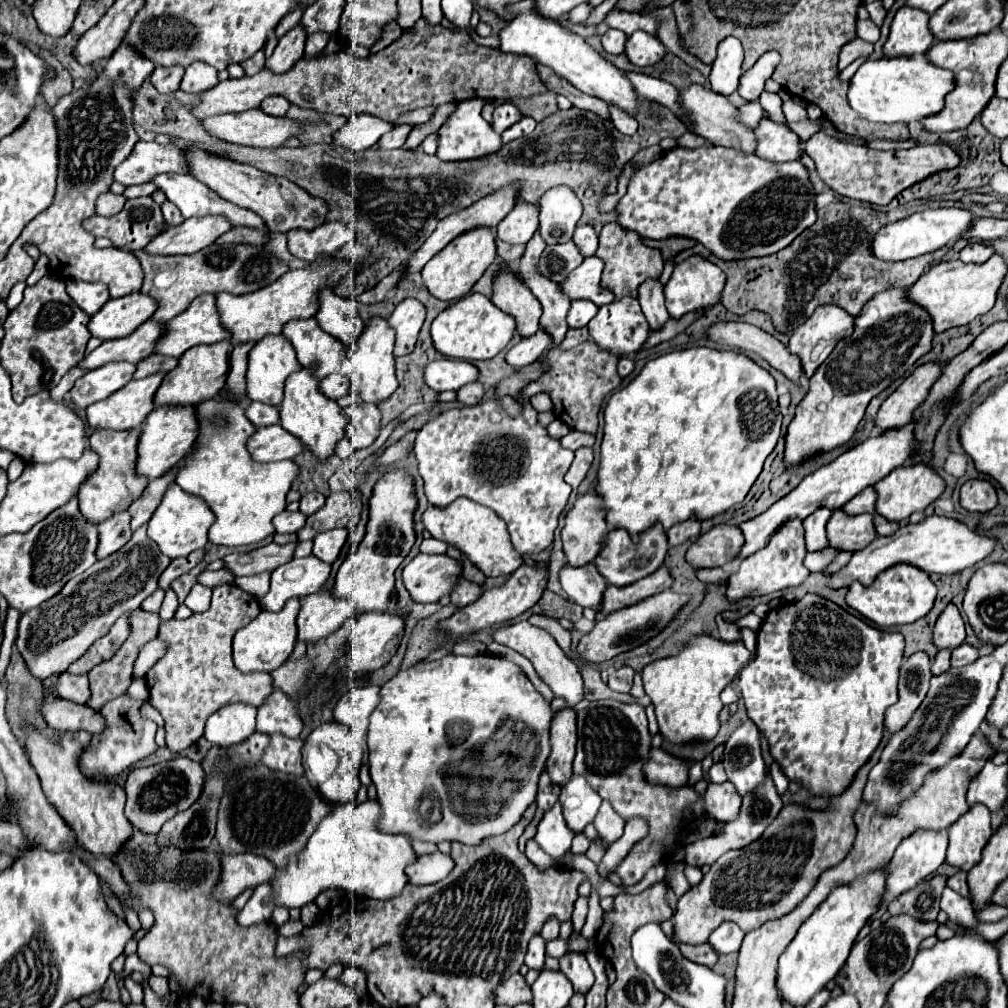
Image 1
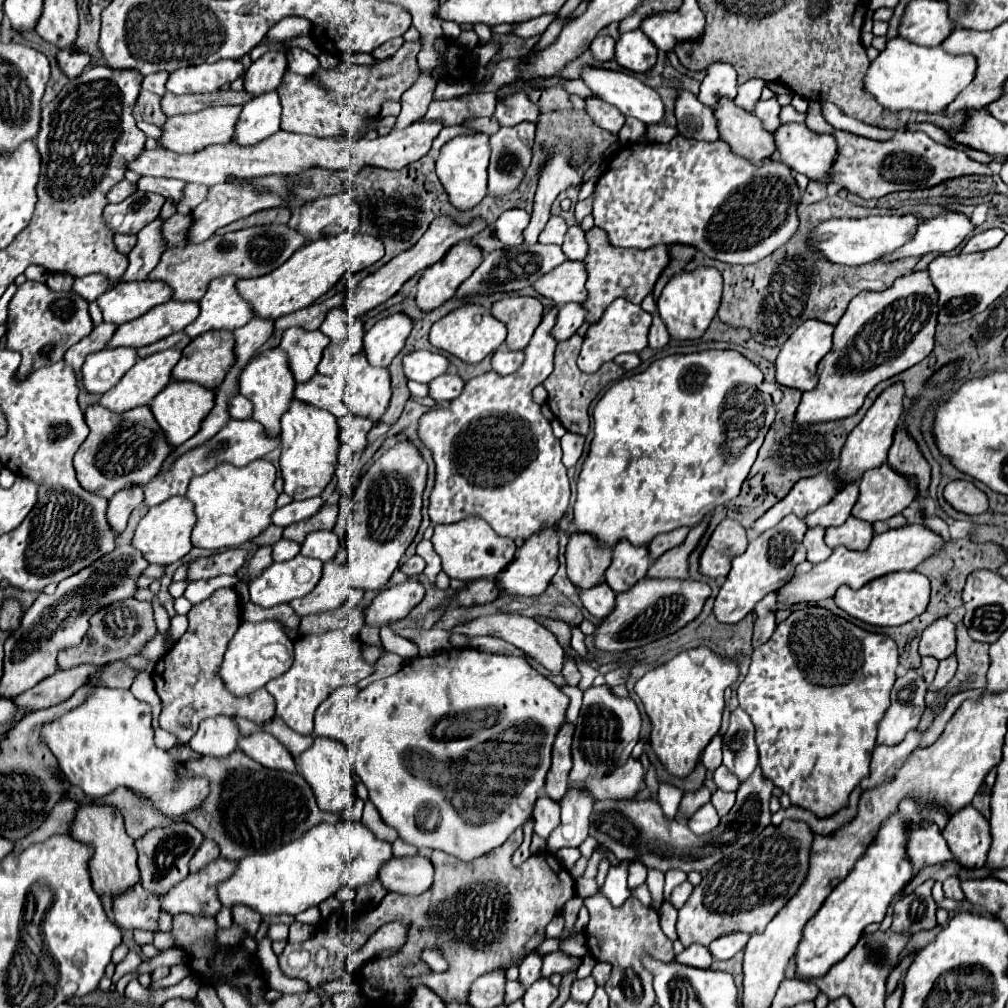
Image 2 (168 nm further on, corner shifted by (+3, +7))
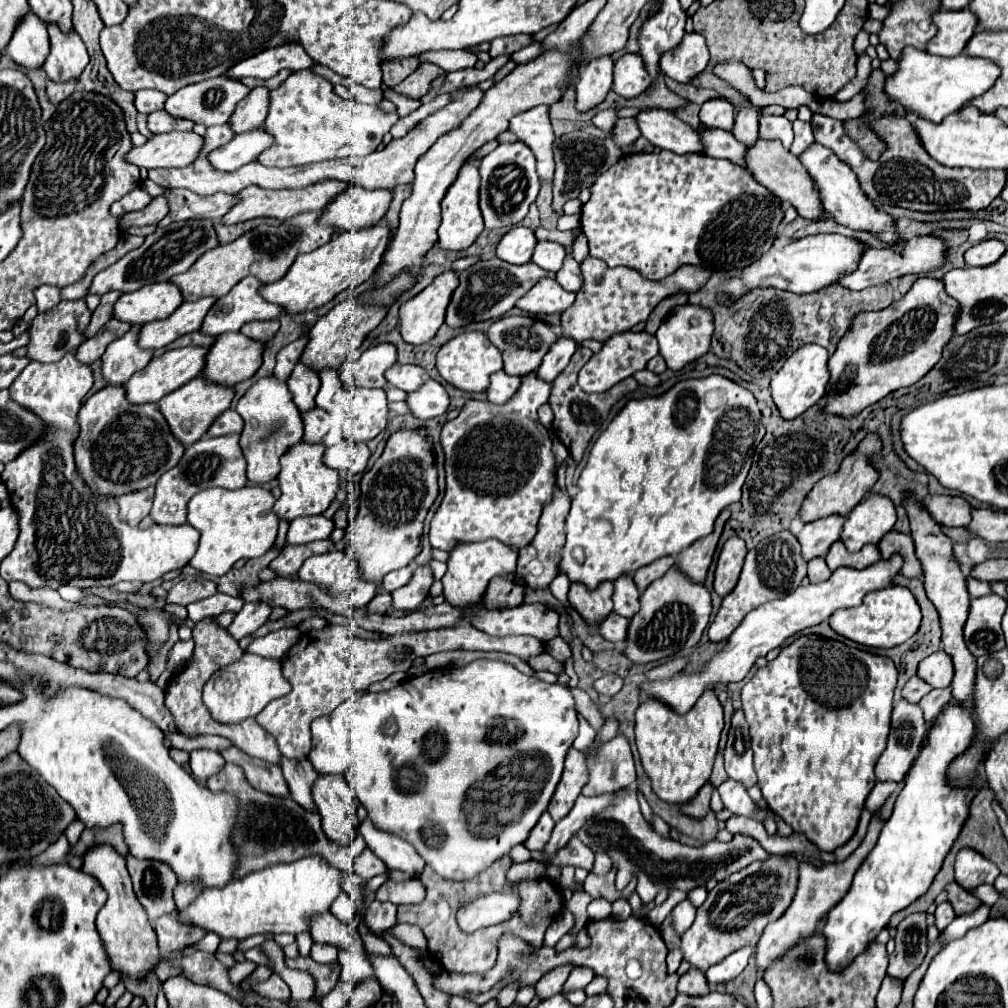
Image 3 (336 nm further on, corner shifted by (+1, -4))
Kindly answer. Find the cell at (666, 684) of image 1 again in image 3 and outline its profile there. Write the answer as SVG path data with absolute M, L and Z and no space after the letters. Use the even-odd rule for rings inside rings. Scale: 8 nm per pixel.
M707 690L685 716L677 716L677 712L665 708L661 700L643 700L639 704L635 724L637 748L643 768L653 782L653 790L661 800L683 804L699 792L711 776L721 730L723 706L719 704L715 690Z

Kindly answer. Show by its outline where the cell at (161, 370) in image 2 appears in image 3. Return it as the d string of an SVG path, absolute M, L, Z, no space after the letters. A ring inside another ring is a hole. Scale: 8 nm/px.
M179 348L179 350L167 350L159 356L155 356L149 366L145 366L141 372L137 372L137 376L131 376L125 384L125 392L127 392L127 400L131 404L151 404L151 402L159 402L165 394L177 390L179 386L187 384L189 380L193 380L195 376L201 374L201 368L205 366L205 354L207 348Z

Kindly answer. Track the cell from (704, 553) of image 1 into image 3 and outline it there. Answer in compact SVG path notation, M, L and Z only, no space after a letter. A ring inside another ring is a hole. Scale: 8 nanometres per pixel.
M731 536L723 544L715 568L715 580L713 580L713 588L719 596L727 596L735 588L739 580L739 572L743 568L745 554L747 554L747 546L739 536Z

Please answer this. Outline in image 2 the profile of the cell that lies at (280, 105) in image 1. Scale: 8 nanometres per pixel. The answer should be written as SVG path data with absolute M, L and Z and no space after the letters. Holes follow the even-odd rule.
M265 93L263 97L247 101L237 119L233 143L241 147L257 145L279 131L279 117L281 105L277 93Z

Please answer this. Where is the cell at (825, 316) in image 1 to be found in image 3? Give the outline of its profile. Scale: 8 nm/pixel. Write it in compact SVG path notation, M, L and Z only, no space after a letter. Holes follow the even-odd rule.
M803 344L797 352L793 352L787 362L783 364L783 368L773 376L771 380L771 394L773 400L781 412L783 418L795 418L801 412L805 412L807 408L815 406L827 388L829 382L829 372L827 372L827 360L829 360L829 352L817 344Z

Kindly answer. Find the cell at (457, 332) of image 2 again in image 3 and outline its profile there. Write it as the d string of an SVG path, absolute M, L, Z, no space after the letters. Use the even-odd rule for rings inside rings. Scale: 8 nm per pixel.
M461 332L455 338L451 338L447 344L441 346L437 352L437 370L439 374L453 386L465 390L465 392L481 392L489 386L489 376L503 368L503 358L497 346L487 338L485 332Z

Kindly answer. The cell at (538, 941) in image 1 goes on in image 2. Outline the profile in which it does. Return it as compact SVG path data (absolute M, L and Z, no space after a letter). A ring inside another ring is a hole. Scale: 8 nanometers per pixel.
M533 951L519 965L519 983L527 991L541 977L541 957Z

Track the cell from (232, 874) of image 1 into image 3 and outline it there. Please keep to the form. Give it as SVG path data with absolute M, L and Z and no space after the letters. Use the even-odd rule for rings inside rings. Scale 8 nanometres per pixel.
M179 910L165 914L155 922L155 932L157 932L161 954L167 954L171 950L181 950L189 944L199 942L205 936L201 928L189 928L189 924L181 924L181 920L177 920L177 912Z

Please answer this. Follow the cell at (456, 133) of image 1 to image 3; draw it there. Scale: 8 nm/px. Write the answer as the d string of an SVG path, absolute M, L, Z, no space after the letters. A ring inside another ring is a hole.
M469 160L461 166L457 180L453 182L453 186L449 186L441 208L443 208L443 220L439 226L439 244L445 250L463 250L467 246L471 246L475 242L475 238L483 232L483 220L481 220L481 210L477 204L477 196L479 196L479 186L481 186L481 174L479 168L475 164L471 164Z

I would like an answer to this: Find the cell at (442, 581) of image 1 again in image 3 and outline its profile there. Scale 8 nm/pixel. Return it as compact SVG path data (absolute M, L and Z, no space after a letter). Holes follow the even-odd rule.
M407 566L407 568L401 568L401 570L395 570L395 572L389 572L385 578L383 578L383 588L387 592L393 592L401 586L405 586L413 576L413 568Z

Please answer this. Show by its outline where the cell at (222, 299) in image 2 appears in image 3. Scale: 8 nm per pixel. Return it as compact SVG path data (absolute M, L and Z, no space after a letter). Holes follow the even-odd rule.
M247 276L237 282L229 294L219 298L207 312L201 334L219 336L223 332L239 332L243 324L253 320L273 320L281 316L281 306L269 304L259 296L261 282L255 276Z

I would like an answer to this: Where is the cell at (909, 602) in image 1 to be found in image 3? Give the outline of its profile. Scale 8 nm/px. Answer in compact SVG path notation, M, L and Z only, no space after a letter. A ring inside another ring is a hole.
M889 586L885 590L869 592L869 596L865 596L863 604L857 608L841 608L833 612L829 624L837 634L857 644L871 646L871 648L891 648L907 642L917 632L921 624L921 608L917 606L917 600L913 592L909 592L909 588Z

